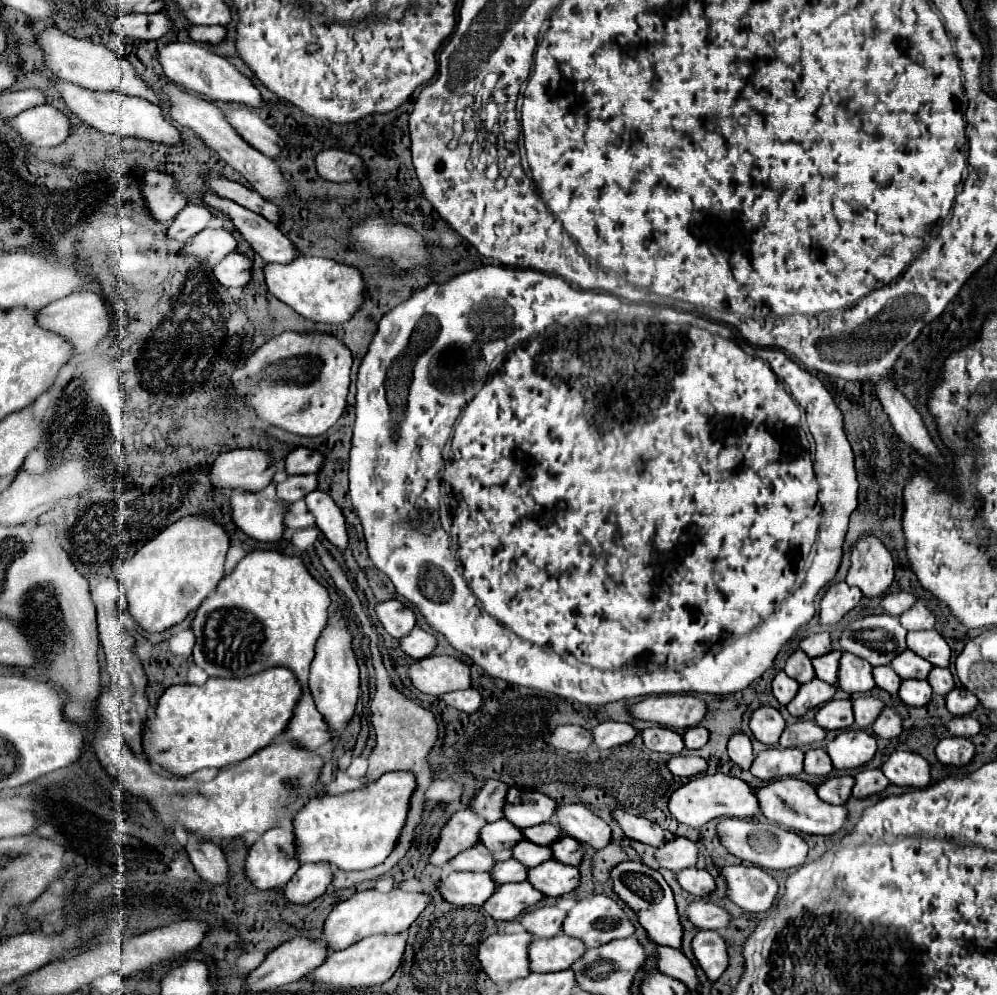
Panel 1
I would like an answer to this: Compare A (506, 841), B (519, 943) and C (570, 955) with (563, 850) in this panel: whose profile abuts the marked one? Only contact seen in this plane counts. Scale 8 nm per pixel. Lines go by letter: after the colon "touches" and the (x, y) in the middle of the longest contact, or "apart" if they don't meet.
A: apart
B: apart
C: apart

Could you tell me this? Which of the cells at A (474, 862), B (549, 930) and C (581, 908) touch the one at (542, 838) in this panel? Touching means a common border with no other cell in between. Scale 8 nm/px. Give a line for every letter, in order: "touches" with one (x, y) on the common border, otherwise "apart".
A: apart
B: apart
C: apart

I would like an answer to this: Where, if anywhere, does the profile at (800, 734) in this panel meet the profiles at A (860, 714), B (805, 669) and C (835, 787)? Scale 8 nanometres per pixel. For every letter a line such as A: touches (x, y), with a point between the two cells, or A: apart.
A: apart
B: apart
C: apart

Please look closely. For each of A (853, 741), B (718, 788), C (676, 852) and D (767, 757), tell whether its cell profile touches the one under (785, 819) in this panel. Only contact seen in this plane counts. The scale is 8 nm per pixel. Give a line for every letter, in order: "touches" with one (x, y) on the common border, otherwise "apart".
A: apart
B: touches (757, 800)
C: apart
D: touches (780, 778)

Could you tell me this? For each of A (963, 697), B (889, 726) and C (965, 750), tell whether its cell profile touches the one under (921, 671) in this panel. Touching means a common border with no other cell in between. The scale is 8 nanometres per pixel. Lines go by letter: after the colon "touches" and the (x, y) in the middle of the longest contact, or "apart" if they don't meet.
A: apart
B: apart
C: apart

